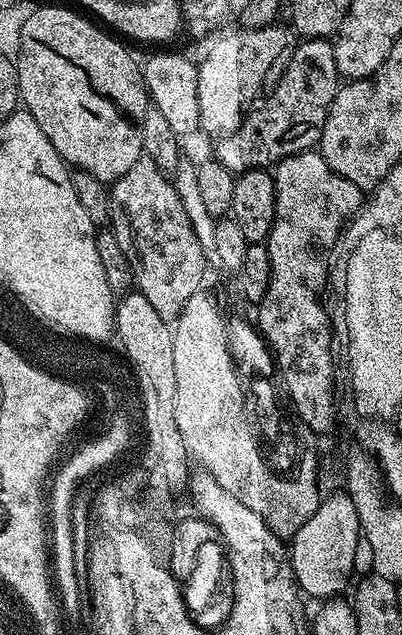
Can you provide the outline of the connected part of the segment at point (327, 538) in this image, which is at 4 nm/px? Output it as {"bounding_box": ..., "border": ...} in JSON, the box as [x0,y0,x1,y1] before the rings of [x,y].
{"bounding_box":[287,491,361,599],"border":[[[341,491],[325,498],[316,510],[297,527],[289,541],[287,555],[298,588],[304,594],[318,599],[332,598],[340,594],[355,559],[355,551],[361,541],[358,511],[346,492]]]}

